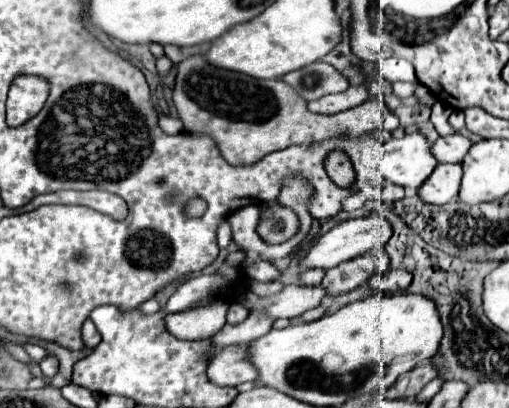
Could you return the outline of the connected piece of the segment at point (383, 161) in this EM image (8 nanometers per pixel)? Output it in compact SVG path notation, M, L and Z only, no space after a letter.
M410 132L404 138L392 138L376 152L376 166L386 180L416 190L438 166L430 154L430 142L422 132Z

